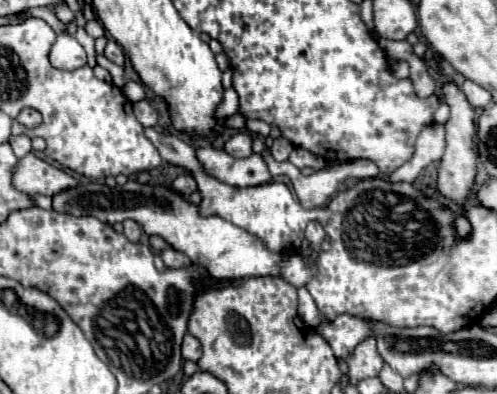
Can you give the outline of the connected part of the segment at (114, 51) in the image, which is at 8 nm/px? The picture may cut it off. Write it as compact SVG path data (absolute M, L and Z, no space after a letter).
M109 39L107 41L107 47L105 47L105 57L109 59L109 61L113 61L113 63L117 63L119 67L125 67L125 53L123 53L123 49L113 41L113 39Z

